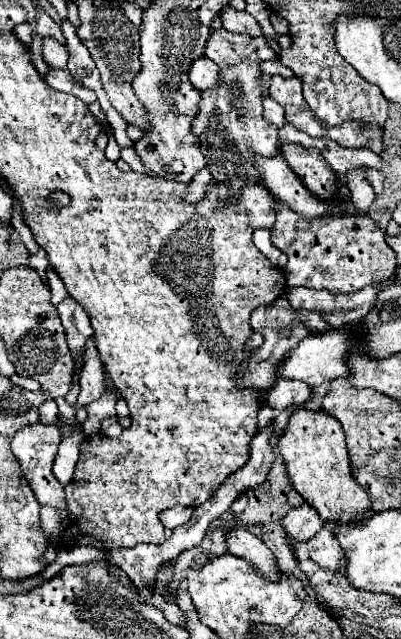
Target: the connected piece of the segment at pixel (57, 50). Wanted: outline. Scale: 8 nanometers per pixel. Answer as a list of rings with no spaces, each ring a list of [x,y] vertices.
[[[42,38],[42,56],[44,62],[54,68],[54,70],[64,70],[66,68],[66,60],[68,60],[68,52],[66,46],[60,44],[54,38]]]

